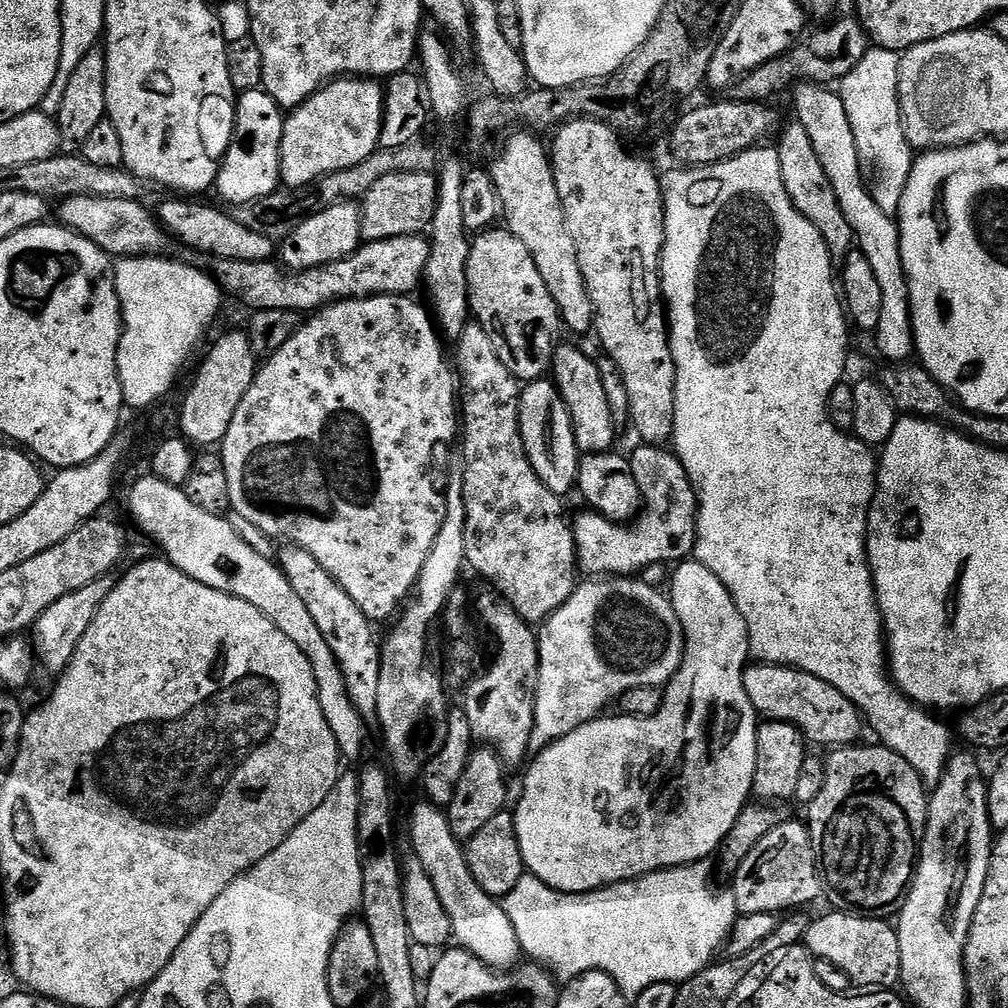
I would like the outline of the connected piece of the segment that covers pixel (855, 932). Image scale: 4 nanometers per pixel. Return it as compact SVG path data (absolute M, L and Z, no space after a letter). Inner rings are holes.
M829 911L829 916L820 916L809 923L804 931L802 941L805 948L817 961L829 960L840 972L845 972L856 984L861 984L864 990L892 990L900 984L900 967L902 954L898 950L898 934L895 927L887 919L871 916L853 916L850 912Z

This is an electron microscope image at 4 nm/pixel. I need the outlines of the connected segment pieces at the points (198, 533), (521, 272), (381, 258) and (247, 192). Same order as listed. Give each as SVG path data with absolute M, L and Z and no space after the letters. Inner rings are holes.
M145 474L129 490L128 512L132 515L133 522L150 539L156 540L157 546L165 552L161 553L169 564L173 564L175 568L182 570L190 578L202 582L202 586L210 586L214 590L228 592L231 596L237 596L250 602L250 606L258 606L258 610L262 610L262 614L266 614L266 618L270 618L274 622L274 626L278 626L278 630L282 630L282 634L286 634L286 638L290 638L290 642L294 642L294 646L298 646L298 650L302 650L302 654L306 654L306 658L314 670L314 682L318 686L318 702L322 702L322 714L326 714L326 722L330 725L330 731L333 732L334 738L338 742L341 757L348 758L348 756L358 755L364 748L366 721L350 698L346 678L338 666L338 658L334 658L334 650L330 650L326 638L319 632L318 625L314 623L313 616L307 612L306 605L302 603L302 598L298 598L298 594L294 594L294 586L290 586L290 582L284 577L284 571L281 570L279 563L275 559L258 554L258 550L254 550L254 546L246 546L246 542L242 542L238 530L234 530L231 519L215 516L210 514L210 510L202 510L199 506L194 506L194 502L190 502L190 498L186 498L183 488L170 486L170 482L157 476Z
M496 231L481 232L471 241L472 249L466 266L468 306L475 323L480 324L486 334L490 334L490 342L494 342L494 350L498 350L502 366L506 366L506 370L510 370L517 380L531 382L541 379L551 369L552 359L561 343L562 325L558 306L554 298L550 298L550 290L546 290L546 282L542 282L542 274L538 274L538 266L534 266L530 250L518 242L513 232Z
M417 234L389 240L369 240L361 243L360 247L346 258L305 272L285 270L272 260L255 264L217 259L211 261L210 272L227 295L229 292L230 295L237 296L242 303L250 306L249 309L257 312L290 310L312 314L329 304L335 304L338 300L415 293L415 288L421 287L431 249L431 243L423 235Z
M255 88L239 93L236 102L236 128L232 132L228 152L220 161L220 172L214 185L214 192L225 200L225 205L249 204L281 187L280 143L285 119L280 104L274 102L268 92Z

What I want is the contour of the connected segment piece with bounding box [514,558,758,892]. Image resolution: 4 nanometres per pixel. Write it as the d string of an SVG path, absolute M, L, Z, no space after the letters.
M688 558L677 563L675 568L670 599L678 614L678 622L682 622L684 661L674 674L674 678L663 689L664 701L660 709L647 718L627 714L601 715L589 724L578 726L570 734L566 734L550 746L539 749L531 757L532 765L530 765L531 760L527 765L529 768L524 776L524 789L520 792L520 801L517 802L516 808L514 807L518 846L522 850L525 869L531 875L537 876L543 884L549 884L551 888L556 888L559 892L594 892L597 888L620 884L624 880L636 880L652 872L662 872L670 868L680 868L684 864L707 861L708 855L711 852L713 855L726 838L726 834L730 834L738 814L742 814L742 810L753 795L758 717L744 685L744 669L750 664L750 638L746 630L746 618L738 614L738 606L730 590L726 590L726 586L722 586L722 582L718 582L718 578L714 578L714 574L706 570L706 566L702 566L694 558Z

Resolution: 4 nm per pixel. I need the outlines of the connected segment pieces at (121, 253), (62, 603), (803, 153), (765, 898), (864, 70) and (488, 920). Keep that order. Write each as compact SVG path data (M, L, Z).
M66 196L59 201L59 223L82 238L90 238L94 246L113 258L158 256L167 253L170 237L160 226L159 219L140 200L126 198L94 198Z
M111 575L90 582L90 586L82 586L82 590L74 590L74 594L66 594L66 598L58 598L54 606L46 606L46 610L30 629L32 651L41 669L53 674L65 672L70 658L74 658L74 650L78 650L78 642L82 642L82 634L90 630L90 622L94 614L98 614L100 604L107 598L114 583Z
M792 122L788 129L779 133L780 144L776 148L778 162L782 166L782 186L786 186L786 194L790 194L790 202L794 202L797 210L824 236L828 253L833 261L842 262L854 248L854 234L850 230L850 222L846 222L846 214L842 214L842 206L838 206L838 198L834 194L834 186L830 186L830 178L826 178L826 169L822 167L814 145L810 143L810 134L806 134L806 126Z
M782 822L777 828L770 830L770 834L766 834L766 838L762 838L758 846L750 850L750 854L746 854L746 862L742 862L731 880L730 891L737 913L741 916L767 912L784 914L789 910L803 909L800 908L803 904L812 904L816 899L821 899L820 869L807 823Z
M869 47L867 54L846 74L846 78L839 81L838 91L842 98L842 106L846 106L846 118L850 118L850 130L854 130L854 142L858 142L858 154L861 165L867 166L876 175L876 184L871 189L874 202L886 215L899 217L902 206L902 194L906 190L906 182L910 178L914 150L908 144L904 133L904 123L900 113L900 99L898 98L898 70L900 69L901 53L891 52L885 48Z
M427 802L414 805L412 821L408 824L408 836L416 851L413 852L415 860L420 863L430 882L434 882L434 890L438 890L438 898L442 898L442 906L446 906L452 940L491 968L507 970L513 967L522 956L514 926L503 903L497 897L486 894L470 874L465 849L450 830L445 809Z

